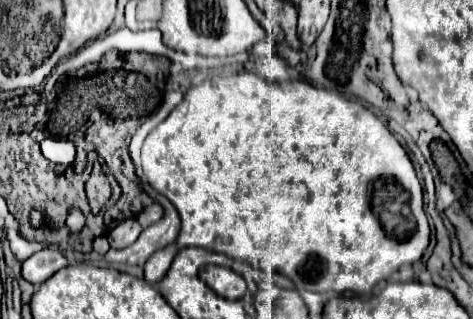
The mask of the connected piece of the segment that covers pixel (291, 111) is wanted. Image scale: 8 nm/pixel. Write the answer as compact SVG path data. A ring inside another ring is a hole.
M235 74L229 78L217 78L217 80L205 80L199 86L191 86L183 98L183 102L145 138L141 148L141 166L143 176L147 178L149 186L157 190L161 196L173 202L181 216L181 232L175 243L164 249L157 250L145 264L145 280L149 284L155 284L163 278L163 274L169 270L177 252L188 246L207 248L211 252L227 254L235 260L243 260L259 270L269 272L281 272L289 276L297 288L309 290L309 292L359 292L367 294L373 290L373 286L379 280L387 280L393 272L399 270L403 264L417 262L423 252L429 246L429 222L423 210L423 188L417 180L415 168L407 156L407 152L401 148L401 144L395 140L395 136L387 130L387 126L363 104L347 100L343 94L335 94L322 87L311 86L307 82L265 82L257 74ZM381 176L395 176L397 182L407 192L371 192L371 182L375 182Z

